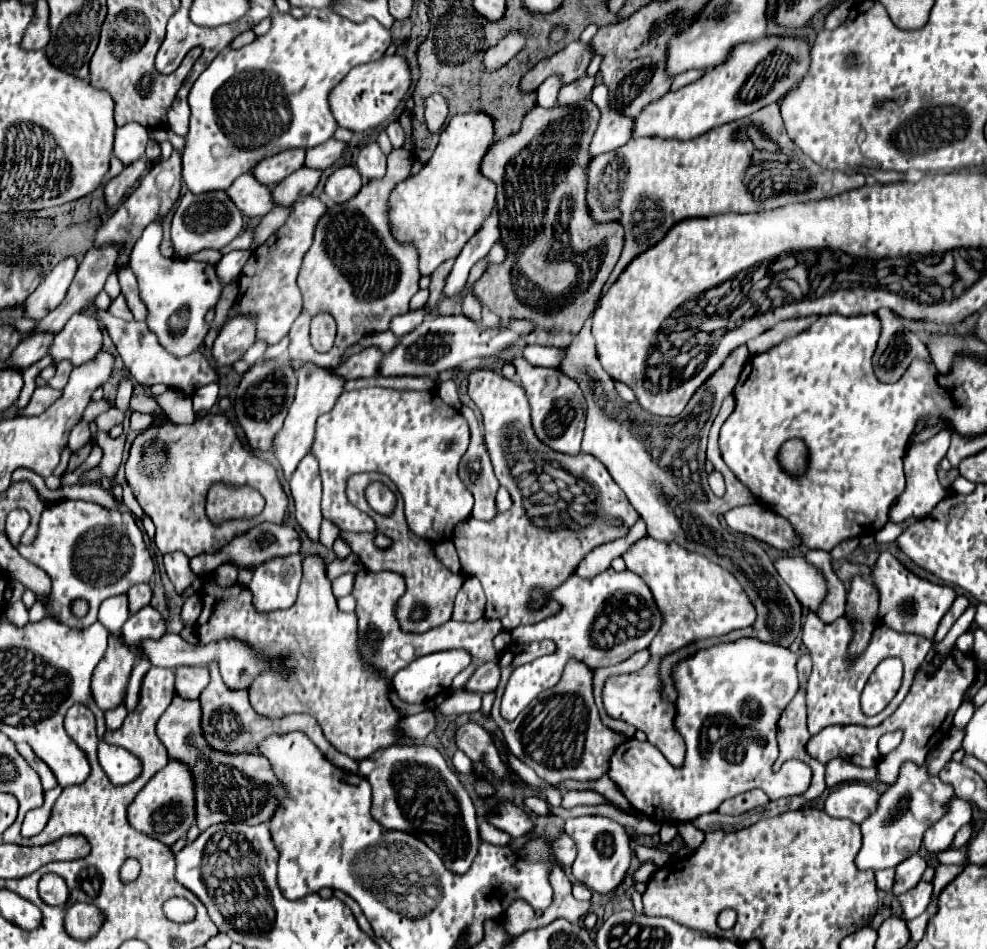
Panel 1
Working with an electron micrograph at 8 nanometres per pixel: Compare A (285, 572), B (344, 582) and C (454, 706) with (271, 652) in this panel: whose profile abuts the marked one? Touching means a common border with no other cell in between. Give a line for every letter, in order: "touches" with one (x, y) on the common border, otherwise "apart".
A: touches (277, 609)
B: touches (332, 591)
C: touches (370, 670)

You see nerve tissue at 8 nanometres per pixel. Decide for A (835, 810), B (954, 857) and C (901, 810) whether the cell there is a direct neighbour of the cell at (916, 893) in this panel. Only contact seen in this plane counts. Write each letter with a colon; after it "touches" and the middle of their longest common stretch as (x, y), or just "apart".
A: apart
B: apart
C: apart

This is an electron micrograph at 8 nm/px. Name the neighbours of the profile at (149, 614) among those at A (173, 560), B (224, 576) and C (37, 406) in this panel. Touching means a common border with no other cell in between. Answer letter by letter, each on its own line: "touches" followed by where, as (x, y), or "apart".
A: apart
B: apart
C: apart

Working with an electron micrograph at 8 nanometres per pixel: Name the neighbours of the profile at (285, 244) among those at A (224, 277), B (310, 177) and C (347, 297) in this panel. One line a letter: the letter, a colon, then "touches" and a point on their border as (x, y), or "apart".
A: touches (244, 264)
B: touches (300, 200)
C: touches (300, 268)

